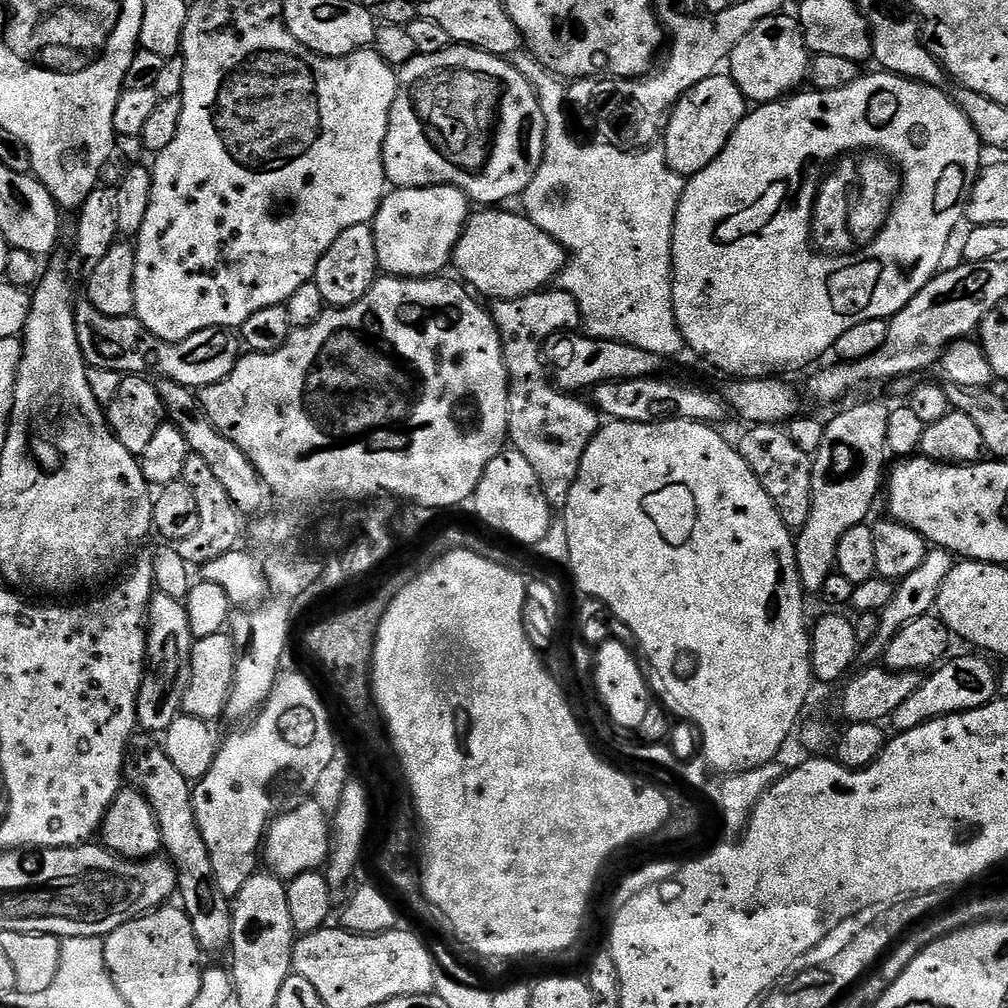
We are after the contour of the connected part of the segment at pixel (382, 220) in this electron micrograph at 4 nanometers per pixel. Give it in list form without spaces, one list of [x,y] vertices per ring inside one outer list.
[[[449,184],[389,191],[371,223],[379,271],[413,278],[432,278],[443,273],[440,271],[447,264],[449,267],[469,215],[468,195]]]

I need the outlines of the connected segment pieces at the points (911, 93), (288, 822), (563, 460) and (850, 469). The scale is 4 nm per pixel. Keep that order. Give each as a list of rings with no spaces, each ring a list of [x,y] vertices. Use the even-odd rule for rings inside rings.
[[[875,71],[870,73],[869,76],[868,73],[861,74],[857,80],[850,82],[850,86],[842,86],[836,90],[826,90],[825,92],[817,92],[815,90],[804,92],[805,90],[800,90],[787,98],[753,107],[734,130],[730,142],[726,142],[722,154],[718,154],[718,158],[714,158],[714,162],[710,162],[710,166],[706,166],[706,170],[702,170],[697,176],[691,177],[684,185],[684,193],[680,199],[678,214],[674,222],[674,234],[672,235],[672,301],[674,302],[674,318],[678,322],[678,330],[682,334],[687,351],[689,353],[691,351],[697,352],[706,363],[713,364],[720,372],[725,372],[725,377],[755,378],[766,376],[772,378],[777,374],[784,374],[787,368],[804,368],[807,364],[814,363],[819,356],[824,356],[827,352],[829,355],[835,349],[838,338],[842,338],[842,334],[846,334],[846,330],[850,330],[850,326],[858,326],[858,322],[866,322],[867,320],[888,320],[897,316],[914,298],[914,294],[918,294],[918,290],[922,290],[922,286],[926,286],[936,277],[937,272],[941,271],[942,265],[945,263],[945,261],[943,262],[944,255],[948,252],[948,243],[952,240],[952,231],[959,226],[960,220],[962,224],[965,219],[970,186],[976,183],[976,178],[979,176],[982,167],[982,161],[980,161],[980,151],[982,151],[980,136],[974,130],[970,118],[966,118],[966,114],[956,105],[955,99],[943,92],[945,90],[943,87],[935,84],[923,84],[918,80],[911,80],[905,76],[895,76],[893,72]]]
[[[300,802],[279,813],[268,825],[262,845],[262,860],[267,871],[287,882],[303,872],[314,872],[325,867],[330,851],[330,820],[316,804]]]
[[[541,290],[533,292],[531,296],[520,296],[516,300],[495,301],[490,311],[500,335],[504,365],[508,371],[508,439],[511,447],[520,452],[522,458],[530,462],[530,466],[534,466],[534,474],[538,474],[538,482],[548,505],[553,510],[563,510],[578,478],[582,454],[586,454],[586,446],[590,446],[602,427],[601,413],[589,401],[588,405],[586,401],[580,400],[584,398],[579,395],[569,394],[556,387],[542,355],[544,342],[555,332],[572,330],[580,324],[578,302],[574,302],[570,294],[559,290]]]
[[[868,400],[840,412],[824,426],[822,446],[812,461],[812,505],[806,526],[798,530],[796,542],[796,565],[800,583],[805,593],[823,593],[824,583],[831,572],[836,571],[838,542],[846,530],[865,523],[876,495],[881,495],[886,480],[884,456],[889,455],[886,442],[889,405]]]

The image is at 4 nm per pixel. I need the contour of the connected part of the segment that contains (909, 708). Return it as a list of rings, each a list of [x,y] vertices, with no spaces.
[[[972,654],[976,656],[960,656],[957,660],[948,658],[943,661],[931,673],[932,676],[923,681],[918,690],[914,690],[914,694],[910,694],[910,698],[906,698],[906,702],[902,702],[902,706],[898,706],[898,710],[894,710],[890,717],[890,724],[896,732],[905,732],[906,730],[914,730],[914,726],[922,726],[931,720],[937,720],[940,716],[952,716],[956,712],[969,712],[975,708],[981,708],[992,703],[998,696],[998,672],[994,667],[993,661],[985,658],[980,654]]]

